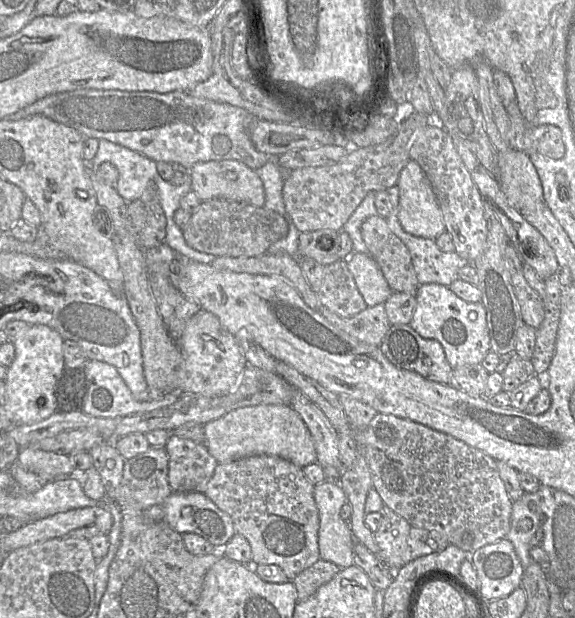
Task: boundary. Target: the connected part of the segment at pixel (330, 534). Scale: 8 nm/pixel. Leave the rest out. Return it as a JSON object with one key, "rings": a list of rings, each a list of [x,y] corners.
{"rings":[[[323,481],[314,486],[314,500],[319,516],[318,547],[320,559],[332,562],[340,569],[352,566],[354,564],[353,545],[356,541],[349,522],[340,517],[340,509],[347,501],[342,487],[338,482]]]}

